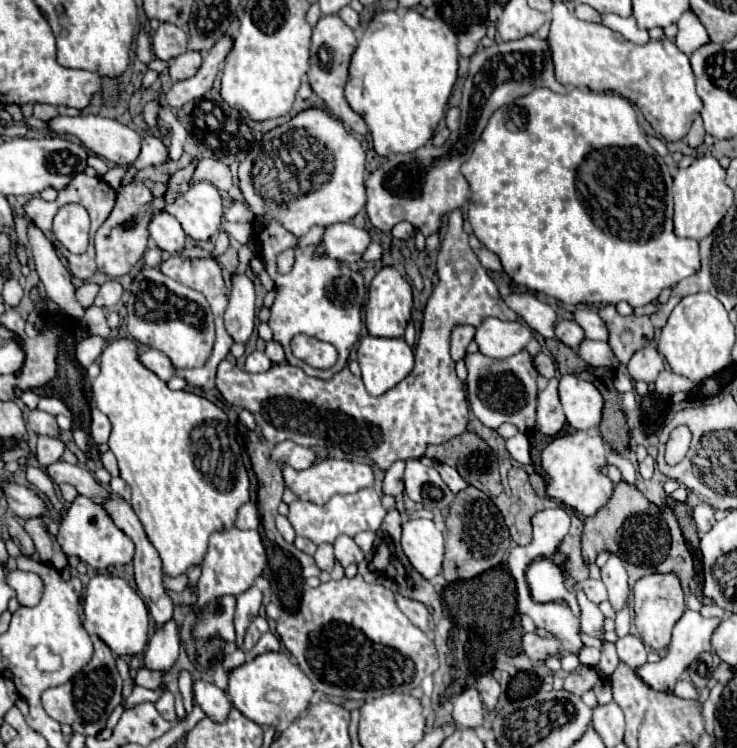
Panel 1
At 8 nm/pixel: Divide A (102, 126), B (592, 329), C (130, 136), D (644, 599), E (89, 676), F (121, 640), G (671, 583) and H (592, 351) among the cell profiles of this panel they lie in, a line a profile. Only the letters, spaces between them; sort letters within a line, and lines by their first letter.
A C
B
D G
E
F
H

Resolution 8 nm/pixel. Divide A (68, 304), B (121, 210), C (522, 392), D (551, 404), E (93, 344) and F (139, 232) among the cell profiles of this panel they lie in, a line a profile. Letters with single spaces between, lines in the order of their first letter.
A
B F
C
D
E

